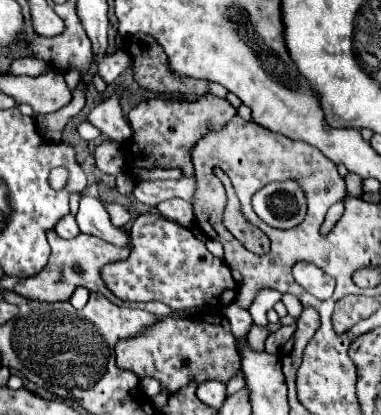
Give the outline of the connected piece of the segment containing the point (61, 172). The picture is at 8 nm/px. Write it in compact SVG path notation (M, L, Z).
M58 167L58 169L54 169L52 171L52 175L50 175L50 185L54 187L54 189L62 189L64 185L66 185L66 179L68 179L68 175L66 175L68 171L62 167Z

